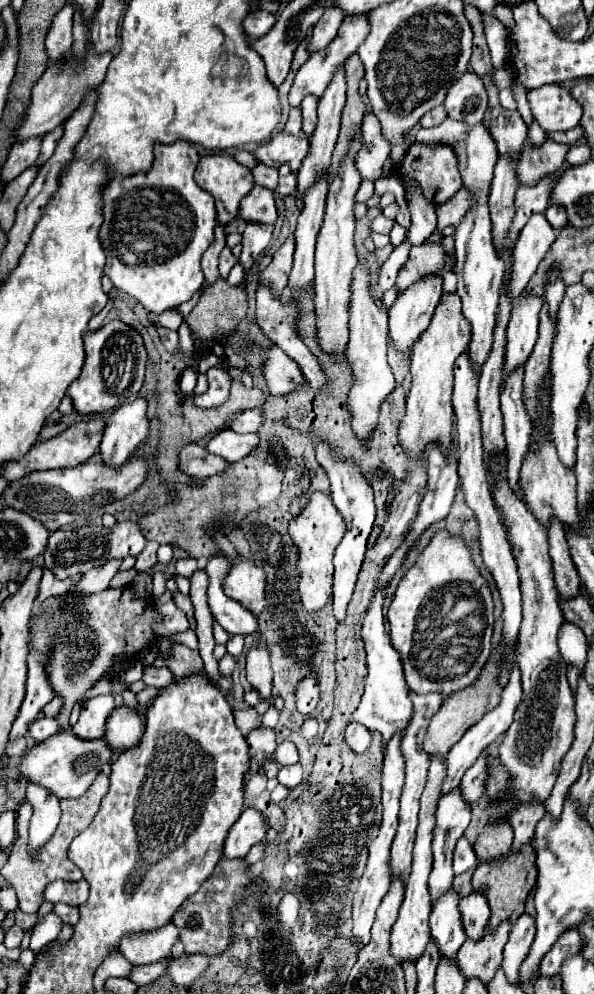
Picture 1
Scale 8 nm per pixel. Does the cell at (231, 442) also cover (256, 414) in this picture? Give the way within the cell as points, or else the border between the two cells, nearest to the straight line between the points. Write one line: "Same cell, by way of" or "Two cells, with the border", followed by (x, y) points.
Two cells, with the border (228, 427), (235, 431), (235, 433), (257, 434)

